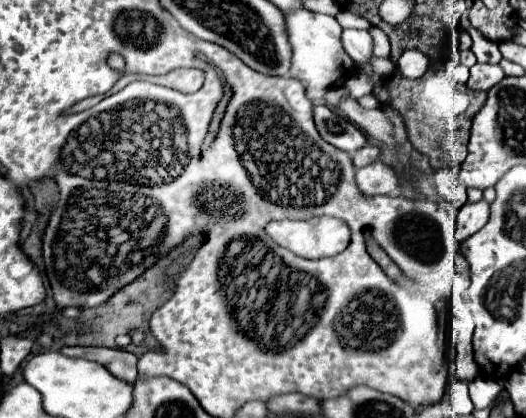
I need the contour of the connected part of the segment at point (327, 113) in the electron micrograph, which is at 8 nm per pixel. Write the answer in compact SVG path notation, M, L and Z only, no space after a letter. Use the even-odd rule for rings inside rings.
M325 105L315 107L313 117L315 117L315 127L317 127L319 135L327 143L331 143L347 153L365 147L365 143L367 143L365 135L351 121L347 121L345 117L339 117L329 107L325 107Z

